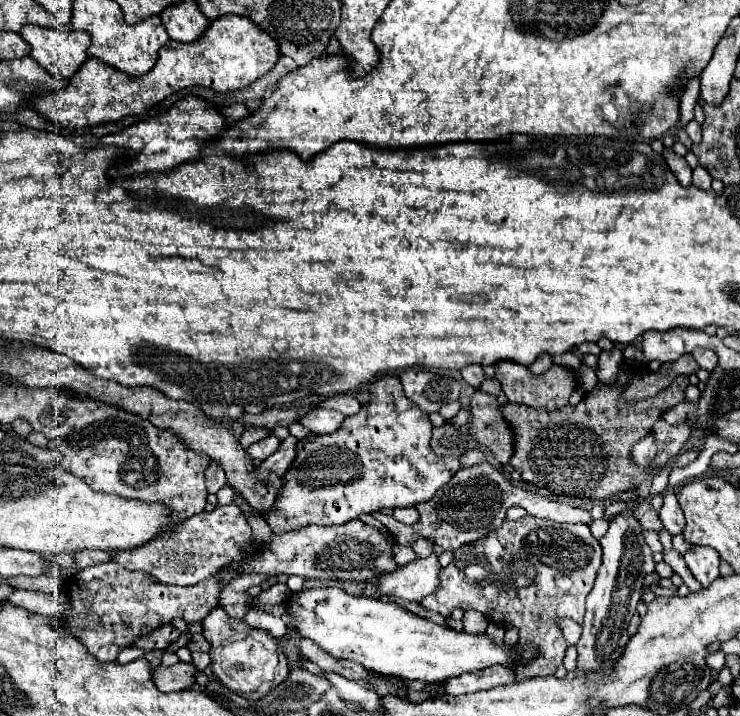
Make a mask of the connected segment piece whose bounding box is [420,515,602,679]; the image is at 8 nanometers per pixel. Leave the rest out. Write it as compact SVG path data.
M530 515L508 521L464 549L454 551L454 559L440 571L440 585L436 593L420 601L422 607L432 609L444 617L452 609L482 611L490 621L512 625L518 629L518 647L536 645L532 663L516 667L518 679L550 677L562 665L568 647L562 637L560 619L568 617L582 623L584 601L590 593L598 567L602 547L582 523L554 523L550 519L534 519Z

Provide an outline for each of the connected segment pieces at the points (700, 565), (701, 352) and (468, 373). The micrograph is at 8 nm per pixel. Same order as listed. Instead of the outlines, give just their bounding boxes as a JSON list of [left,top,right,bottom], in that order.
[[684,545,720,585],[692,347,718,371],[462,365,486,387]]

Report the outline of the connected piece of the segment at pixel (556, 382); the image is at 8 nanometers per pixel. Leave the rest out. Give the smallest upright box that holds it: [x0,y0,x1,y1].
[496,361,578,411]

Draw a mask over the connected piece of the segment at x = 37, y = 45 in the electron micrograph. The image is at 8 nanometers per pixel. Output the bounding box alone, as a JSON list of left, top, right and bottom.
[20,25,90,79]

